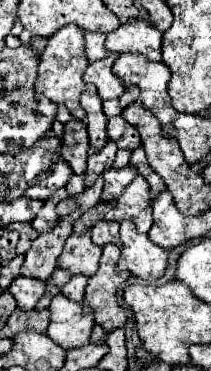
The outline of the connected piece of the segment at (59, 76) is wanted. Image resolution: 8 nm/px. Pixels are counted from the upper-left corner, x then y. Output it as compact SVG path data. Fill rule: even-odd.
M64 25L62 29L58 29L50 39L48 45L44 49L44 53L40 55L40 65L38 65L38 77L34 81L34 91L38 95L48 97L52 103L56 105L66 105L66 109L70 111L70 115L74 119L84 121L86 111L80 107L80 93L86 89L82 75L84 75L84 67L88 65L88 59L84 55L84 29L72 25Z

